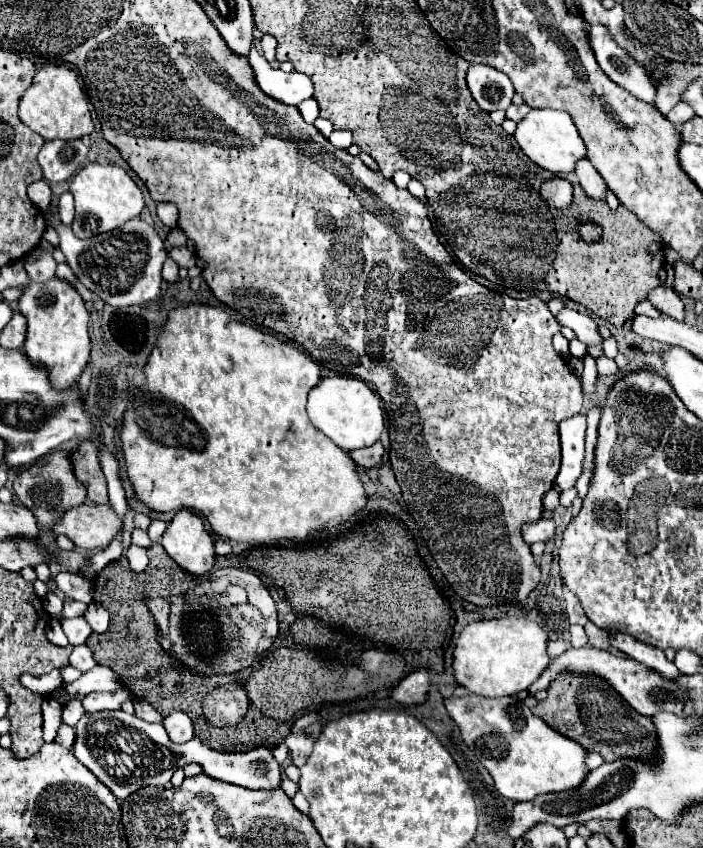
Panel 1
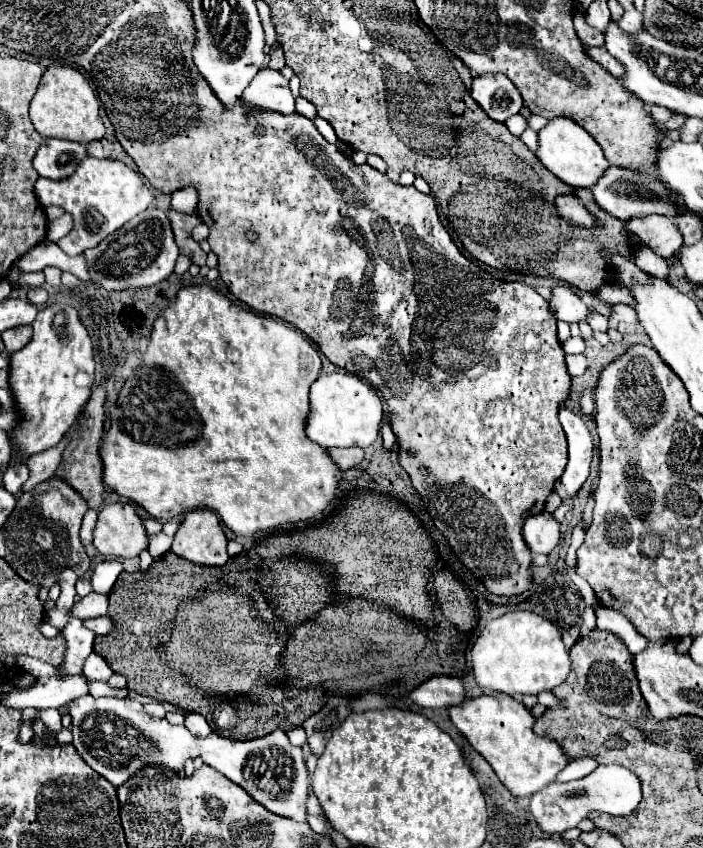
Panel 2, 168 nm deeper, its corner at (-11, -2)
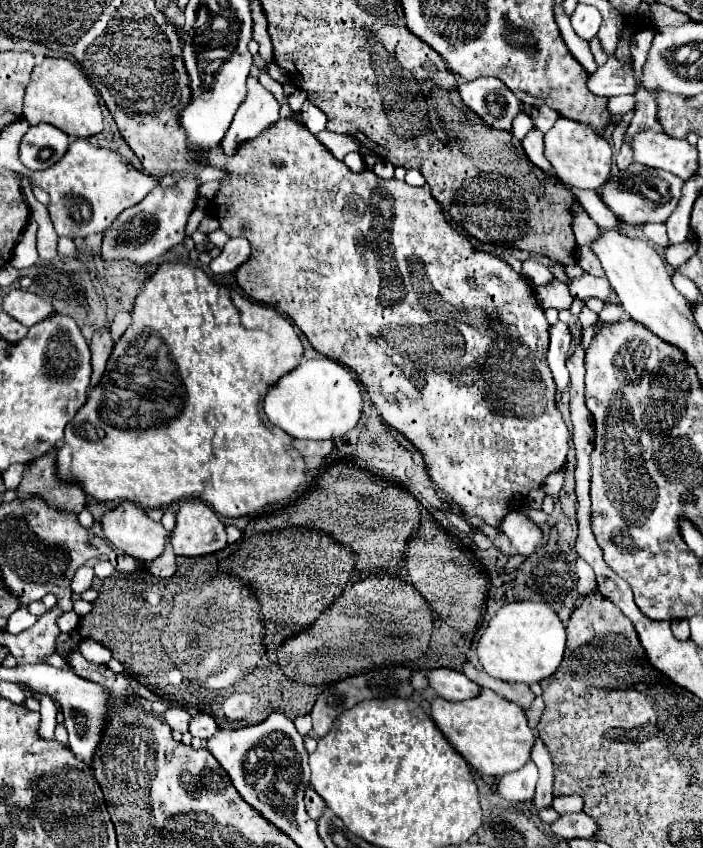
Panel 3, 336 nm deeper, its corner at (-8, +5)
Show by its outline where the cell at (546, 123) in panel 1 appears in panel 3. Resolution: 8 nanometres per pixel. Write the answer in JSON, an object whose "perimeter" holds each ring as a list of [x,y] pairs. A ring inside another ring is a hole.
{"perimeter":[[[559,116],[549,132],[545,132],[545,158],[551,162],[557,178],[569,188],[597,190],[605,184],[611,170],[611,146],[591,126]]]}

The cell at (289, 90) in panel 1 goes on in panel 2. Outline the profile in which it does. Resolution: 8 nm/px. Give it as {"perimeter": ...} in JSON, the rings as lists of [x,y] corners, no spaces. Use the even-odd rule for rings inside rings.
{"perimeter":[[[264,67],[242,93],[242,101],[246,103],[246,113],[278,111],[282,115],[290,115],[294,113],[296,99],[290,93],[288,81],[282,77],[282,73]]]}

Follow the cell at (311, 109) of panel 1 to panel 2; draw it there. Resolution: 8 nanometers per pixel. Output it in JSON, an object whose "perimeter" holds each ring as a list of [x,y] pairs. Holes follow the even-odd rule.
{"perimeter":[[[304,97],[296,99],[296,109],[294,111],[300,113],[300,115],[304,115],[304,117],[308,117],[308,119],[316,117],[316,107],[308,99],[304,99]]]}

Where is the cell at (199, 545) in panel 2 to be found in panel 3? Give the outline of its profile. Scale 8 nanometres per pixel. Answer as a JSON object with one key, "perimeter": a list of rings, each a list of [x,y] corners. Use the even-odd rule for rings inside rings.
{"perimeter":[[[187,500],[177,512],[177,526],[171,536],[177,556],[205,556],[227,546],[223,522],[201,500]]]}

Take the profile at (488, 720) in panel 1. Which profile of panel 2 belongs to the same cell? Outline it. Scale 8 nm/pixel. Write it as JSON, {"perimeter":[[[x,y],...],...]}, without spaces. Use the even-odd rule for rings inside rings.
{"perimeter":[[[480,695],[462,705],[448,709],[454,727],[468,739],[468,743],[492,765],[498,779],[514,795],[532,795],[554,783],[556,773],[570,763],[568,755],[548,737],[538,737],[532,731],[532,713],[510,695]]]}

